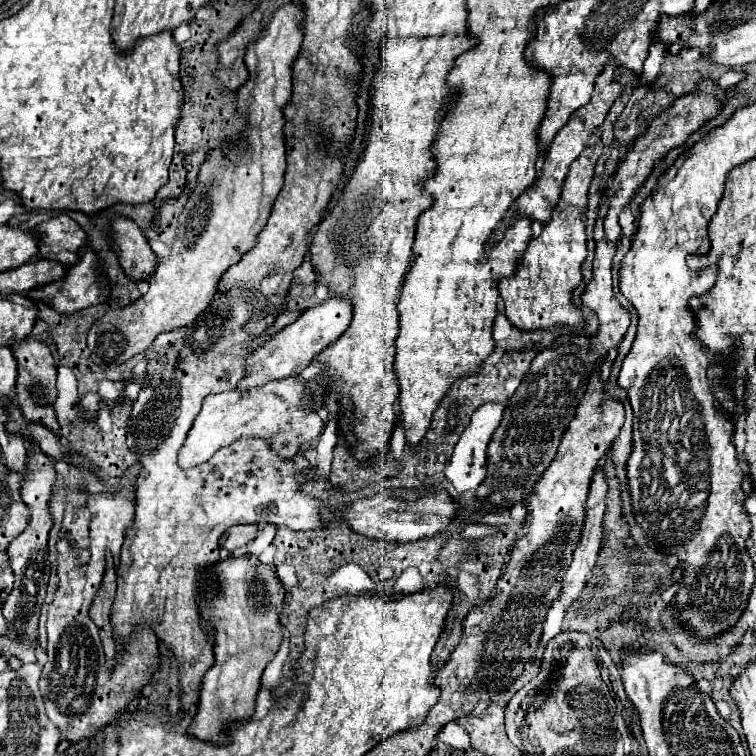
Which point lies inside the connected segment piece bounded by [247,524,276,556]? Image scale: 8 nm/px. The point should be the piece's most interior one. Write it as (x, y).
(261, 542)

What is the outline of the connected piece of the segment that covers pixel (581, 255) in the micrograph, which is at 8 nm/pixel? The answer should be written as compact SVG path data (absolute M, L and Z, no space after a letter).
M564 199L552 211L550 221L544 225L540 237L534 237L526 255L518 263L512 277L498 283L498 291L506 305L506 317L518 329L550 329L554 325L584 325L582 313L572 305L572 289L582 281L580 265L586 259L586 233L584 233L586 205L572 205Z

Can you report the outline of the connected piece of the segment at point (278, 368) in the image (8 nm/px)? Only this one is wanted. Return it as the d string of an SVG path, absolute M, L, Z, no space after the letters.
M332 295L328 301L306 309L294 323L284 327L280 333L276 333L268 343L258 347L246 361L246 377L240 381L238 389L248 389L256 385L264 385L268 381L280 379L280 377L292 377L300 375L302 369L308 367L308 363L330 343L334 343L350 325L352 321L352 305L346 297Z

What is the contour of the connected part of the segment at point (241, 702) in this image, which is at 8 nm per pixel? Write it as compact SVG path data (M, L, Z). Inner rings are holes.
M250 555L228 557L212 571L224 583L224 589L212 601L200 601L200 609L202 621L214 631L216 661L202 679L198 713L188 731L202 741L222 743L226 741L224 729L230 725L228 721L242 721L254 713L262 671L272 661L282 639L276 605L284 599L284 591L276 573Z

